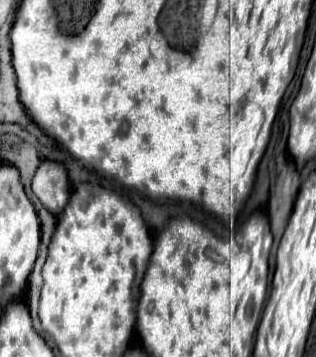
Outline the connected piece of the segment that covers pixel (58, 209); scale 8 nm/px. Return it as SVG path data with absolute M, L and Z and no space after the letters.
M54 160L40 162L32 180L32 190L54 216L62 214L70 196L70 188L72 186L68 180L68 172L62 162Z

